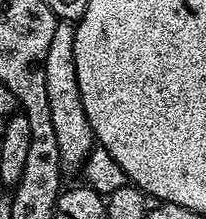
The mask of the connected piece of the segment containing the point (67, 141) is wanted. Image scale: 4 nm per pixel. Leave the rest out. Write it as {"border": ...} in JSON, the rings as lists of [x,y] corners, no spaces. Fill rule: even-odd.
{"border":[[[59,22],[56,33],[52,33],[52,45],[48,45],[48,57],[46,58],[48,106],[52,109],[52,125],[56,128],[60,157],[67,168],[74,166],[77,168],[85,163],[88,153],[96,146],[94,130],[92,125],[88,125],[88,113],[84,113],[84,101],[80,101],[80,85],[76,85],[74,29],[73,22]]]}

